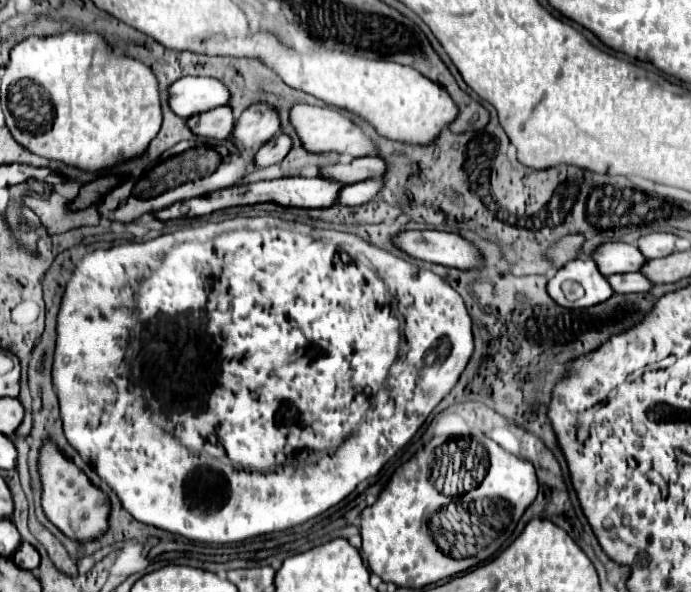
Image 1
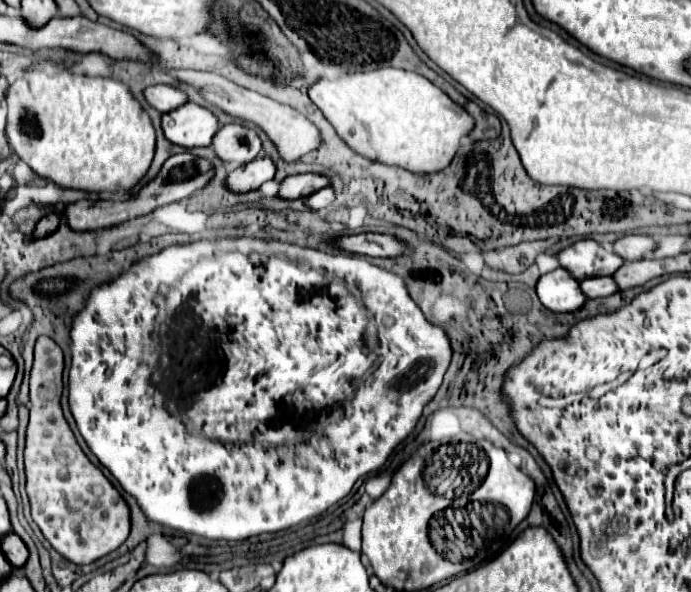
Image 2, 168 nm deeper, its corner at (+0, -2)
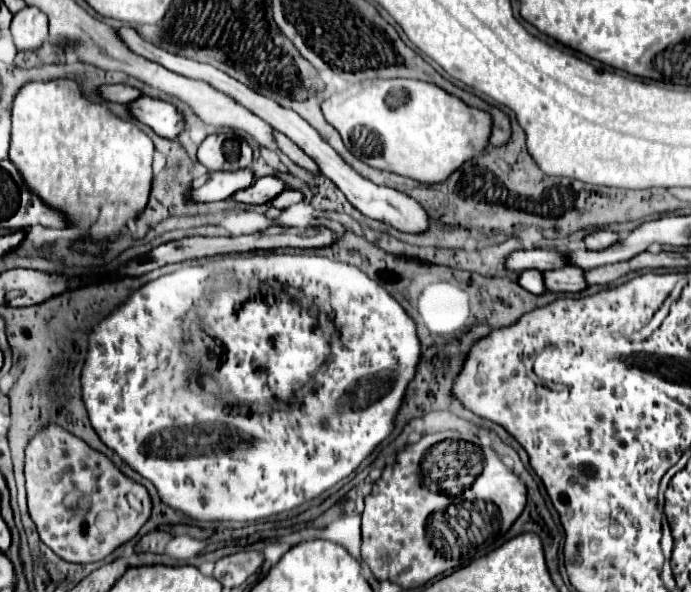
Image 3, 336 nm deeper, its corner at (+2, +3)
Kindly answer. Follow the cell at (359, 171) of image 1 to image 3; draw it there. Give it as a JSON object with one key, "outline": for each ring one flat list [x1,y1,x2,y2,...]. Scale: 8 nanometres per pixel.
{"outline":[[265,176,259,178,249,190,241,190,241,194,233,194,233,200,245,202,245,204,265,204,273,198,277,198,283,190,287,190,287,182,279,176]]}

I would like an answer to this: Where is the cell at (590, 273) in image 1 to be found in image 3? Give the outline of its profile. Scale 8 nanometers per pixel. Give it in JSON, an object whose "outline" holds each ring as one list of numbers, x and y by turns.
{"outline":[[523,270,521,276,519,276,519,284,525,286,525,290,529,290,531,294,537,294,537,296,549,292,547,286,545,286,543,272,539,272,539,270]]}

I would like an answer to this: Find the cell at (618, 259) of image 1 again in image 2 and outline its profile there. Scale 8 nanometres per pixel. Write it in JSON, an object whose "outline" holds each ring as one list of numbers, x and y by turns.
{"outline":[[583,239,577,241,563,251,557,253,559,267,567,269,571,277,575,279,589,279,589,277,601,277,601,275,613,275,621,265,623,259,615,255,613,251,603,249,597,241]]}

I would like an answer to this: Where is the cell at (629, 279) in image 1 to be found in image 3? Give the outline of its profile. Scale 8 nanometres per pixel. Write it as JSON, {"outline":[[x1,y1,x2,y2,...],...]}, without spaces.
{"outline":[[567,266,565,270,551,270,545,272,545,280,551,292,581,292,587,288,585,280,585,270]]}

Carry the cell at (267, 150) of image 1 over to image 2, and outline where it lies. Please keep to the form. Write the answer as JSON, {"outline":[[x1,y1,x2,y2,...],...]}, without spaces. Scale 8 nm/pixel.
{"outline":[[259,155,255,161,231,171,225,177,225,187,231,193,249,193,259,189,265,181,273,179,273,175,275,175,273,161,265,155]]}

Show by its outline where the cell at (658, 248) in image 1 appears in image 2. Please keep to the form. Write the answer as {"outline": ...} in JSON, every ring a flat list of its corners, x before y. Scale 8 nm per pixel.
{"outline":[[625,235,613,243,613,251,619,253,625,261,643,259,645,255,653,253,655,249,657,249,657,243,645,235]]}

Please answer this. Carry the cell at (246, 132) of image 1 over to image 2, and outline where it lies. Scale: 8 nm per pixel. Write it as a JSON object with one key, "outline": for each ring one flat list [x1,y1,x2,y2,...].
{"outline":[[231,123,221,127,213,139,215,155,229,167,239,167,253,161,261,151,261,139,249,127]]}

